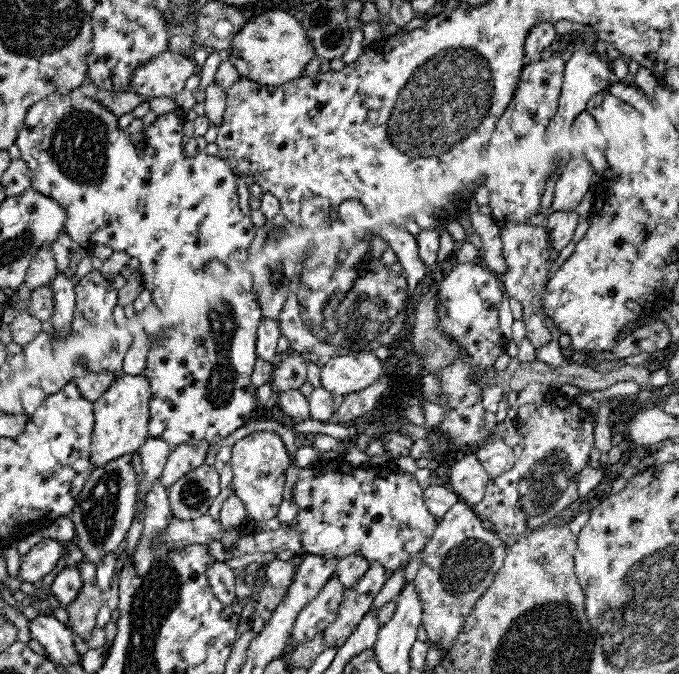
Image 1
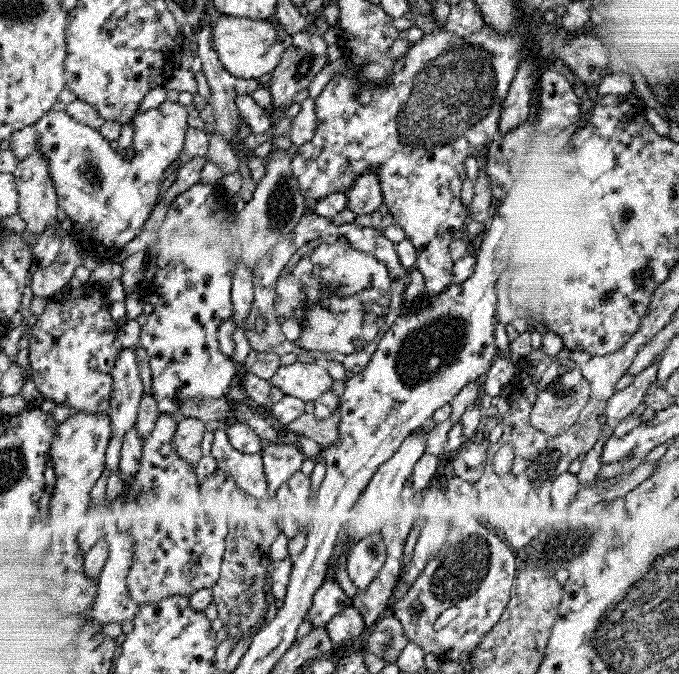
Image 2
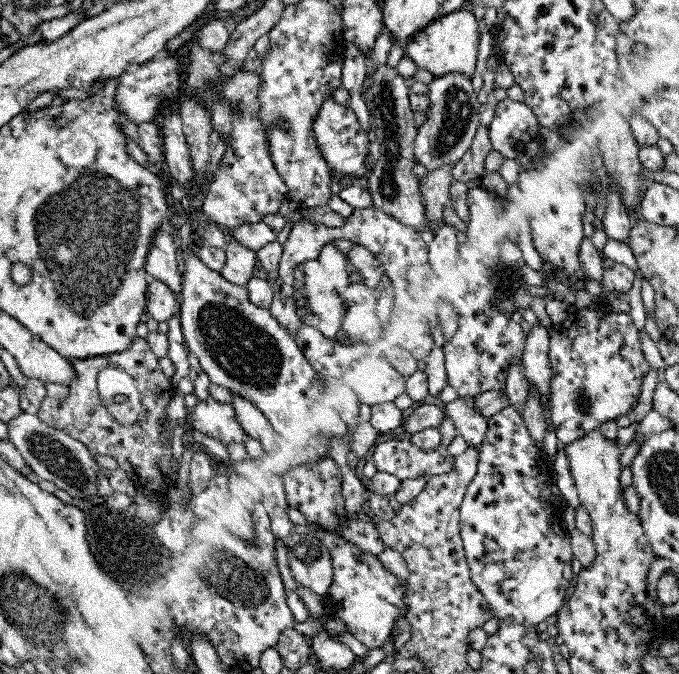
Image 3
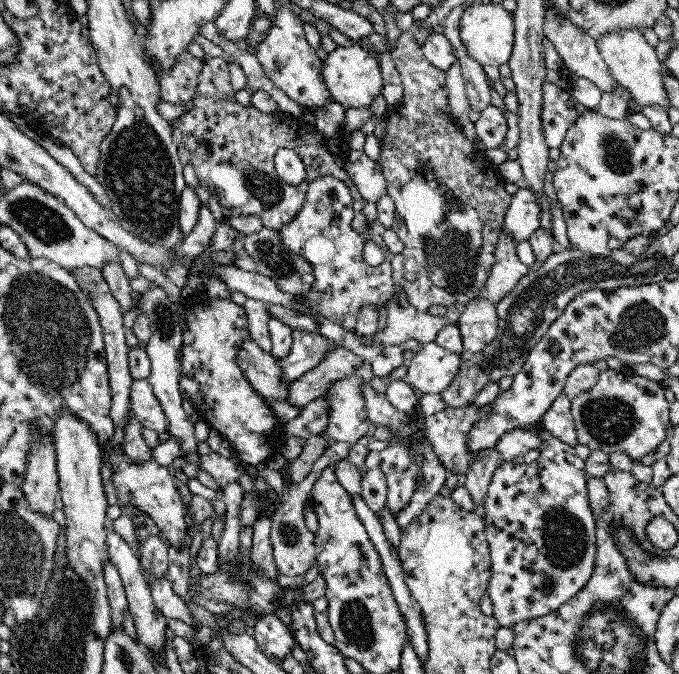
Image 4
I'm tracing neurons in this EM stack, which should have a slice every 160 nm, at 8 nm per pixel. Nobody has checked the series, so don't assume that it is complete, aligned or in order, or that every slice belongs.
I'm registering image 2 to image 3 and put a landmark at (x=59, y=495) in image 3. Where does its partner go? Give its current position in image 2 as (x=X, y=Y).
(x=615, y=501)

